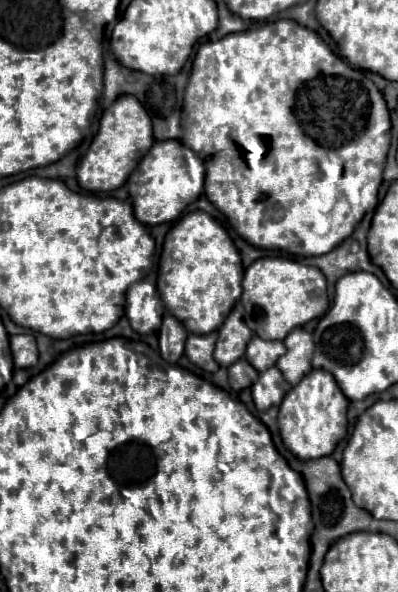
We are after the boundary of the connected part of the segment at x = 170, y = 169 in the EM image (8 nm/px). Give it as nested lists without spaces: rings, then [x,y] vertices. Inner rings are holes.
[[[179,140],[154,142],[142,158],[134,174],[128,178],[128,192],[134,204],[134,214],[142,224],[162,224],[176,220],[182,210],[192,204],[204,190],[202,160]]]

